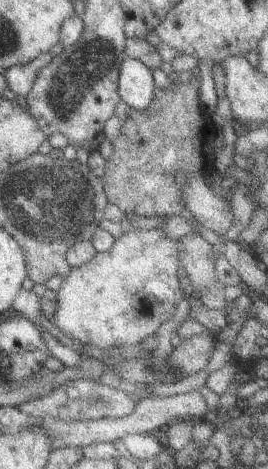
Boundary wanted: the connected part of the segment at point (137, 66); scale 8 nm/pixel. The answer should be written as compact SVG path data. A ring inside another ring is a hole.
M123 58L118 69L118 96L130 109L143 111L151 103L154 89L152 71L140 61Z

